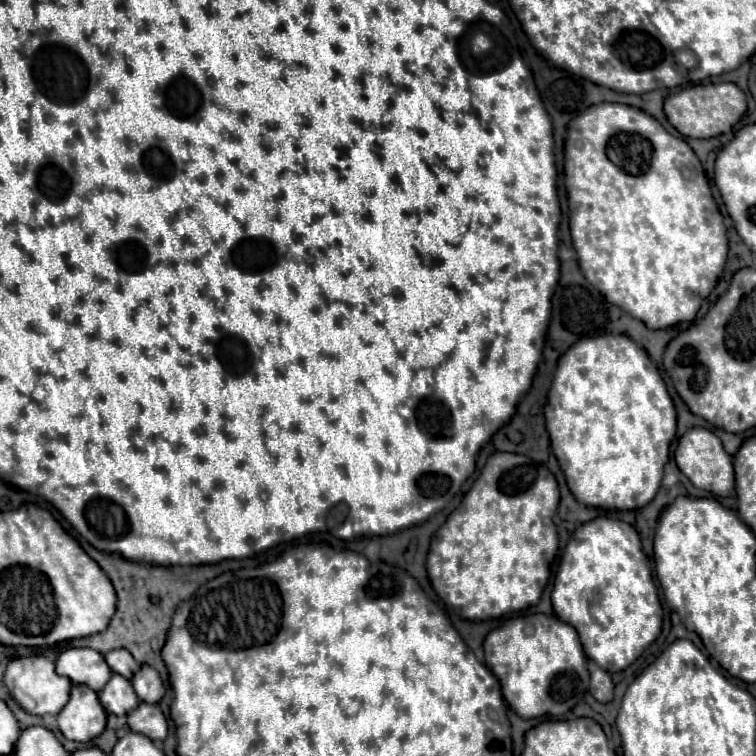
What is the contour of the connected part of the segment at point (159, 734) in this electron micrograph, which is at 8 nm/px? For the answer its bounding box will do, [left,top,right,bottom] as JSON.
[128,702,168,740]

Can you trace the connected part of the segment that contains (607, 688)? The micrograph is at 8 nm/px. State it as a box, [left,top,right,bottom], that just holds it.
[588,662,614,704]

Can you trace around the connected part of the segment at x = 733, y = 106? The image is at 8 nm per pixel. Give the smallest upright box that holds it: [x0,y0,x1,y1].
[664,84,746,138]

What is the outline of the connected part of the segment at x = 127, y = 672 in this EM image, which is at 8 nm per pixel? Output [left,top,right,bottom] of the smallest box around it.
[106,648,140,678]

